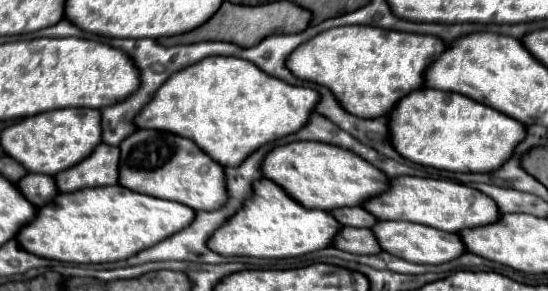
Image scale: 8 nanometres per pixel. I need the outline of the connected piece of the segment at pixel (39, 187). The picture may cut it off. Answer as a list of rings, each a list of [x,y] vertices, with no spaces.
[[[27,174],[17,186],[25,194],[25,198],[31,200],[37,208],[49,204],[59,194],[55,178],[45,174]]]

